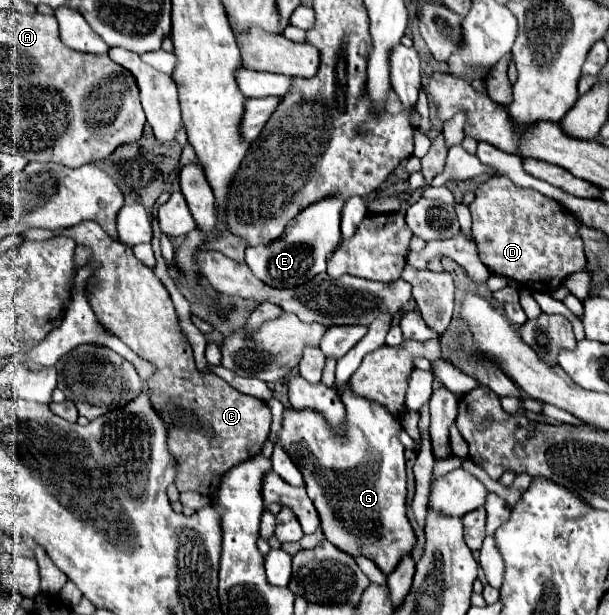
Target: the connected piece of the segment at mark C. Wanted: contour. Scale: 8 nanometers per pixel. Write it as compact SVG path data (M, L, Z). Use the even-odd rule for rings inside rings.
M94 221L58 231L58 235L68 235L92 249L92 259L100 261L100 269L94 273L98 287L90 295L90 305L98 321L156 369L146 385L152 409L168 429L168 451L178 463L174 481L178 491L182 493L184 485L196 483L196 487L188 489L206 497L212 491L212 497L216 497L222 475L234 465L252 459L262 449L272 423L270 407L262 399L236 391L218 375L196 369L192 347L178 323L166 287L152 269L134 257L128 245L102 233L102 227Z

